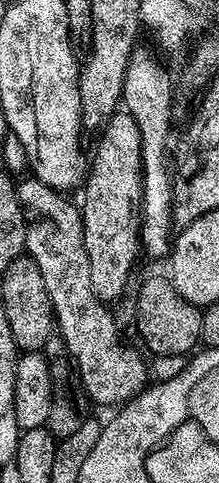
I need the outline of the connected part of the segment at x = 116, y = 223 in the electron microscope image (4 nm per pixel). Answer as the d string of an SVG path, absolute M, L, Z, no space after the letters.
M124 110L114 112L101 131L103 132L97 142L97 149L93 152L93 165L88 165L87 175L83 180L85 204L80 205L80 210L87 246L87 262L91 266L91 286L102 302L110 302L109 300L117 300L124 294L141 247L141 139L139 126L135 126L135 118L131 118L131 114Z

